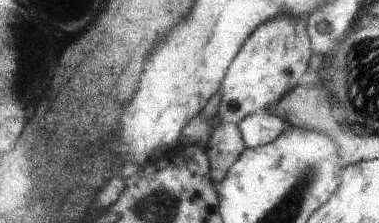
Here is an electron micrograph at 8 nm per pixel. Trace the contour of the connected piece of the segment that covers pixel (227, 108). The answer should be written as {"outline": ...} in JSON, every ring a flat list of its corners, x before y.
{"outline":[[280,17,272,23,262,25,246,43,242,55,230,67,230,75,222,87,222,99,216,116,220,122,240,123,248,115,270,111,273,106,286,98,290,91,300,85,300,79,310,69,310,59,314,53,310,51,312,39,306,29,306,19,288,19]]}

